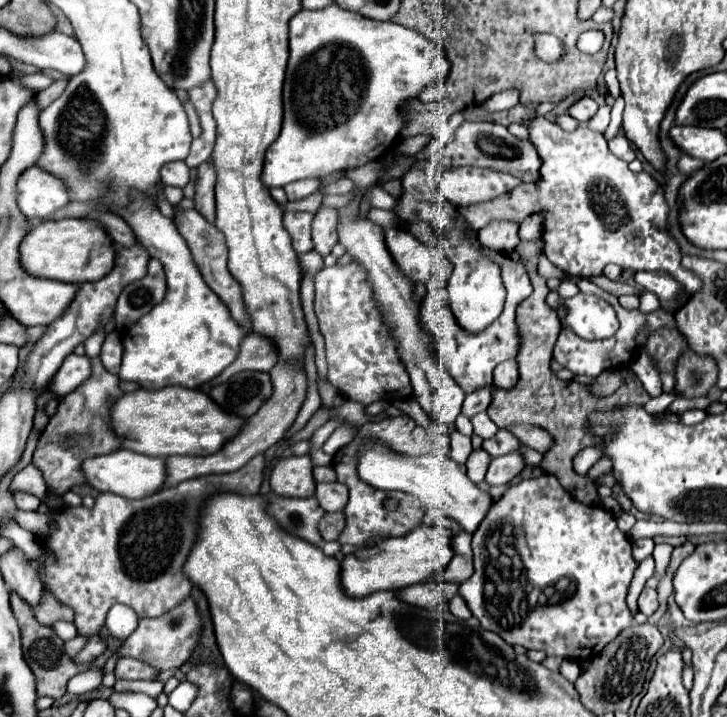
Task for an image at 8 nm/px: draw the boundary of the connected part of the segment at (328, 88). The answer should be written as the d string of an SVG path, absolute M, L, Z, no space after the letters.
M330 4L322 10L300 10L290 20L290 60L288 60L286 80L284 80L284 122L282 122L280 136L270 144L270 148L266 152L266 164L264 164L264 174L262 174L264 186L274 188L274 186L286 186L288 182L296 182L296 180L304 180L304 178L324 178L332 172L346 172L346 170L364 166L366 162L380 160L386 152L392 150L392 144L398 140L398 134L406 126L404 104L410 98L416 98L426 86L432 86L438 80L446 80L448 74L450 74L450 60L446 56L446 50L440 44L426 40L420 32L414 32L414 30L394 24L394 22L380 22L380 20L364 18L356 12L340 8L338 4Z

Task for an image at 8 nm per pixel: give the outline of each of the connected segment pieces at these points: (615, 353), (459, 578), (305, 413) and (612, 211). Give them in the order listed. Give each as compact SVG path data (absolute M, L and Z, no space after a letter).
M578 280L576 284L578 284L580 292L596 294L596 296L600 296L602 300L606 300L608 304L614 306L614 310L616 310L616 314L618 314L618 320L620 320L620 330L618 330L612 338L608 338L608 340L592 340L592 342L588 342L588 340L578 338L568 326L562 326L560 336L558 336L558 340L556 340L556 346L554 346L554 360L556 360L560 366L572 370L574 374L598 376L598 374L602 374L604 370L612 370L612 368L616 368L616 366L620 366L620 364L628 364L628 362L632 360L632 354L634 354L634 348L636 348L636 332L638 332L642 326L648 326L648 330L656 330L656 328L662 328L662 326L664 326L664 328L676 328L674 314L668 314L668 312L664 312L664 310L654 310L654 312L650 312L650 314L642 314L640 310L624 310L624 308L618 304L618 298L616 298L616 296L608 294L606 290L602 290L602 288L596 286L594 282L590 282L590 280Z
M460 532L460 534L452 540L454 558L452 558L452 562L448 564L448 568L440 574L442 580L448 580L448 582L464 582L466 578L470 578L470 574L474 572L470 538L472 538L472 536L468 536L466 532Z
M312 346L306 350L306 362L304 362L304 366L306 366L306 376L308 376L306 400L304 400L300 412L298 412L298 418L296 418L294 426L286 432L286 438L288 438L288 436L292 438L298 430L302 430L302 428L306 426L306 422L310 420L310 416L312 416L312 414L322 406L322 402L320 402L320 394L318 394L318 384L316 384L318 376L316 376L316 366L314 366L314 348L312 348Z
M532 116L528 122L528 134L534 142L534 148L542 156L540 182L538 184L520 184L510 194L502 194L490 202L478 206L464 206L460 212L476 228L484 228L490 220L514 220L522 222L534 212L544 214L544 240L546 240L546 258L560 270L570 272L578 278L602 276L606 264L618 264L622 268L634 270L664 270L670 272L680 284L684 284L688 294L696 294L702 288L702 280L692 270L682 268L682 250L674 236L668 232L668 204L660 184L646 172L632 172L628 164L616 158L606 144L606 138L598 132L592 132L580 126L574 132L564 132L556 122L544 116Z

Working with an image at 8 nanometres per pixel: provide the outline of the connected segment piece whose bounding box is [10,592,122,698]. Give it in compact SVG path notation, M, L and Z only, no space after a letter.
M10 592L10 604L12 604L12 612L14 618L18 620L20 626L20 634L22 634L22 656L26 660L26 664L30 666L34 678L36 678L36 694L38 696L52 696L52 698L62 698L66 692L66 684L72 676L90 670L90 668L102 668L106 664L106 660L112 656L112 652L118 648L118 644L122 644L120 640L114 640L108 630L102 630L102 636L108 640L108 650L94 662L90 664L74 664L66 654L64 654L64 642L60 636L56 636L56 632L48 626L38 624L38 620L34 618L34 610L30 610L30 606L26 606L26 602L22 602L22 598L18 598L18 594Z

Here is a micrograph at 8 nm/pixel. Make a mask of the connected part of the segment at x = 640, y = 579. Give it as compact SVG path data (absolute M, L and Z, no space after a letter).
M646 558L644 562L638 564L638 568L636 568L636 572L634 572L634 578L632 578L630 586L628 586L628 596L626 596L626 602L628 608L630 608L630 612L632 612L632 616L636 616L636 612L638 612L636 600L638 600L638 596L640 596L644 584L646 584L646 580L648 580L652 574L654 574L654 558Z

